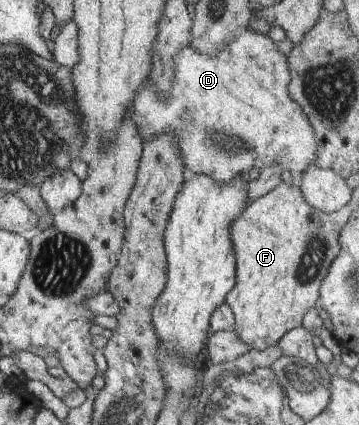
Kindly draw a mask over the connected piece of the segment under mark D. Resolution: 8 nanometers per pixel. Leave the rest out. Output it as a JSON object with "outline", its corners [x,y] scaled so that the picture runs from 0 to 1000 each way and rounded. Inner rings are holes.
{"outline":[[[694,64],[671,71],[657,92],[646,94],[613,125],[596,132],[571,132],[543,122],[526,106],[490,129],[487,165],[482,172],[479,198],[471,200],[468,233],[454,235],[451,226],[429,214],[421,188],[404,191],[396,205],[384,209],[384,219],[373,226],[368,259],[384,301],[396,301],[396,308],[426,320],[437,315],[485,315],[493,322],[496,351],[504,351],[507,379],[515,388],[515,409],[521,414],[538,409],[574,409],[577,414],[599,421],[610,433],[638,433],[646,424],[655,424],[657,414],[685,412],[694,398],[741,398],[741,391],[760,388],[763,379],[783,388],[783,400],[805,400],[808,407],[844,407],[875,384],[889,355],[889,339],[877,325],[875,306],[861,287],[852,266],[847,266],[841,252],[836,252],[805,221],[805,195],[811,176],[799,151],[797,129],[780,125],[766,106],[769,99],[758,96],[747,85],[721,80],[696,71]]]}

